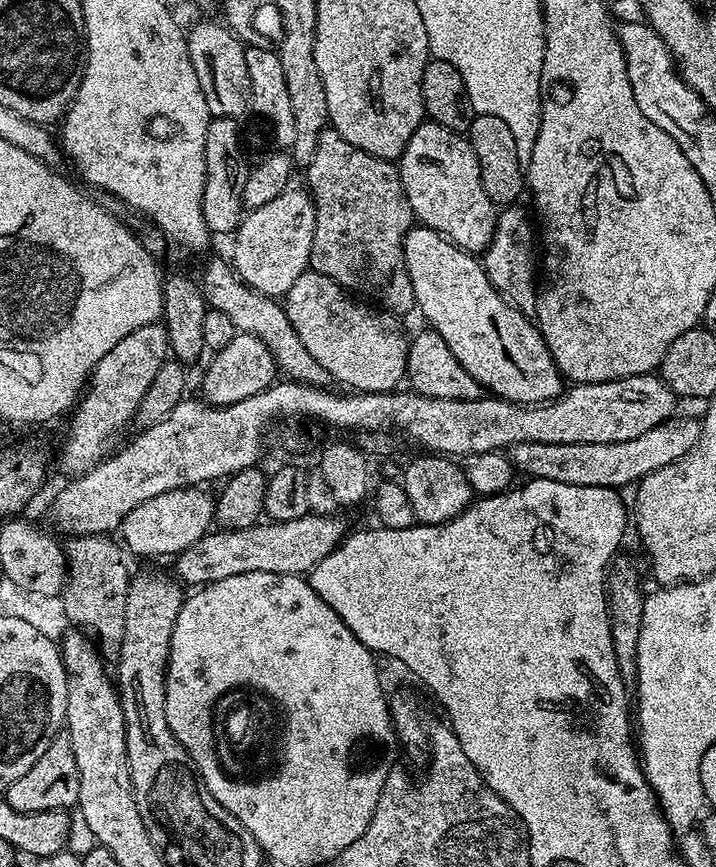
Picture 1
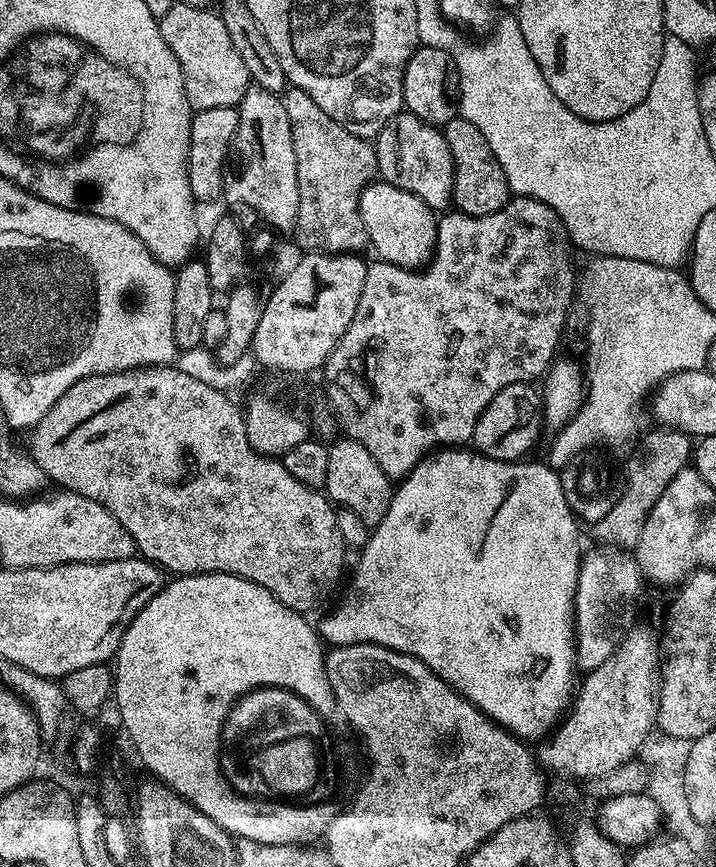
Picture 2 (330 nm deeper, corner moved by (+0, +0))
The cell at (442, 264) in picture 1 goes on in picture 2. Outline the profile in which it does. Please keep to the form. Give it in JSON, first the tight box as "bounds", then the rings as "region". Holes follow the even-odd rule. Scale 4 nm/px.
{"bounds":[360,182,438,270],"region":[[[373,182],[362,194],[360,213],[362,214],[362,222],[366,226],[371,251],[376,251],[375,255],[379,259],[386,261],[387,264],[397,264],[399,268],[411,268],[413,270],[423,269],[432,259],[432,254],[436,250],[436,221],[438,216],[433,208],[426,206],[426,202],[422,202],[422,198],[418,198],[393,184]]]}

